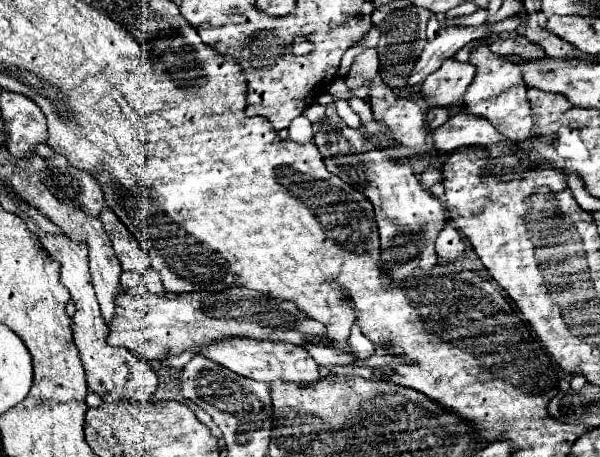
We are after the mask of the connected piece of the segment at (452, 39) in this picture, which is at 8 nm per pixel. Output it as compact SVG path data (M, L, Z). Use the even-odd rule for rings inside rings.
M507 17L499 21L499 25L480 25L479 27L445 27L439 31L437 39L427 43L419 61L415 61L413 71L407 77L407 87L419 85L425 81L429 73L439 69L439 65L447 59L453 57L461 47L465 47L469 41L477 37L500 34L501 31L515 31L519 27L517 17Z

